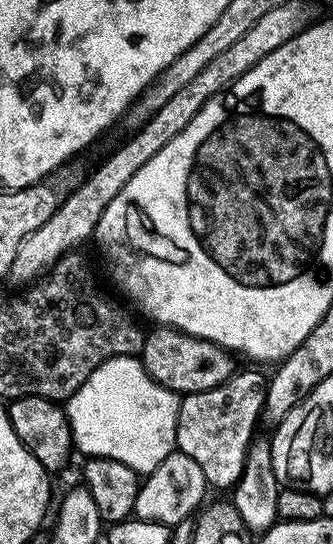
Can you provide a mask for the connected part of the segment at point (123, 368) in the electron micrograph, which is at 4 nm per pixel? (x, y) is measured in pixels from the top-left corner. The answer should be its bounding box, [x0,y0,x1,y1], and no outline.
[66,355,181,477]

